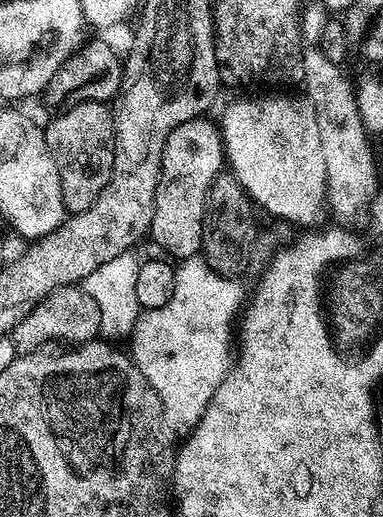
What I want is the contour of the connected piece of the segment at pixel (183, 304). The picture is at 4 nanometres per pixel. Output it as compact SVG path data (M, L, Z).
M193 259L188 263L181 263L176 266L177 270L177 282L175 283L175 291L171 295L171 299L167 303L163 303L163 307L158 309L146 309L140 314L137 320L137 324L133 328L131 334L131 342L133 341L133 349L131 348L131 356L133 362L139 367L139 371L147 379L147 383L151 383L151 387L159 395L161 400L161 406L165 412L166 426L174 434L181 433L180 435L188 434L199 423L199 419L203 415L203 411L211 403L211 399L215 395L215 391L219 387L219 383L223 383L226 373L229 372L226 362L226 350L225 350L225 331L226 322L229 321L230 314L233 314L234 305L237 305L238 289L232 289L232 285L229 285L229 280L221 278L211 267L205 265L204 260Z

